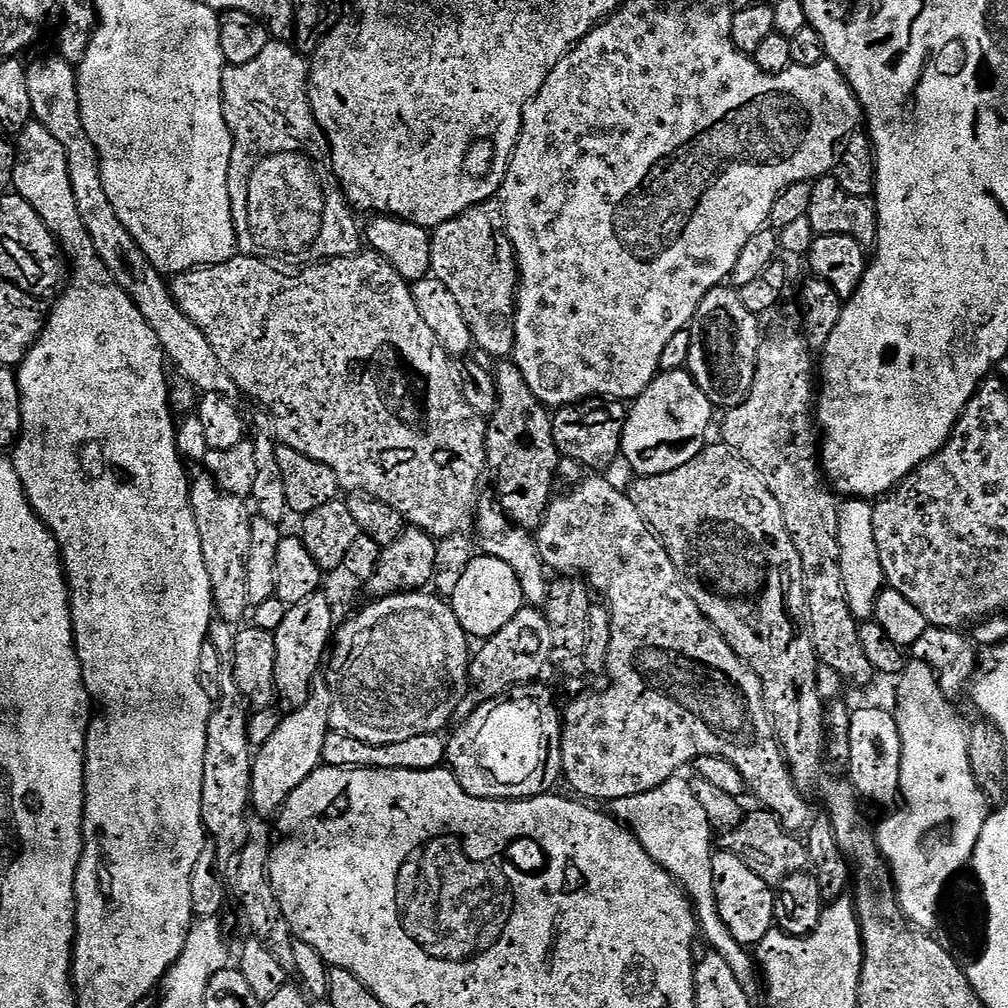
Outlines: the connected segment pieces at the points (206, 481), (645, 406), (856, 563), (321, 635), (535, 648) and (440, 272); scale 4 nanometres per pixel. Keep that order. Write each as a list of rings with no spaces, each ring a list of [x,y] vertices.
[[[206,472],[191,479],[189,500],[202,543],[202,556],[207,573],[210,574],[215,611],[228,623],[239,623],[237,621],[247,615],[249,607],[247,556],[250,548],[252,512],[241,497],[222,491],[213,477]]]
[[[669,369],[659,373],[650,386],[640,397],[633,401],[625,417],[623,438],[621,440],[621,455],[630,462],[634,472],[640,476],[657,476],[677,469],[682,463],[680,448],[692,447],[699,449],[700,441],[700,387],[692,379],[692,373],[687,370]]]
[[[848,498],[843,501],[838,522],[838,546],[840,565],[848,605],[858,618],[868,618],[876,611],[876,600],[886,587],[886,577],[882,558],[878,552],[878,542],[874,536],[873,505],[864,498]]]
[[[323,591],[302,598],[302,602],[288,605],[282,626],[274,633],[274,686],[276,696],[288,703],[289,709],[301,708],[312,692],[312,681],[321,675],[322,665],[334,640],[334,613]]]
[[[536,606],[521,608],[498,634],[487,637],[480,649],[475,649],[468,665],[468,683],[470,690],[465,692],[462,702],[456,708],[455,719],[465,720],[479,704],[485,704],[490,698],[500,696],[517,684],[531,684],[539,681],[544,667],[552,660],[552,639],[550,622],[543,611]]]
[[[493,198],[442,222],[432,232],[431,275],[458,298],[477,349],[496,358],[511,357],[516,341],[516,294],[520,265],[504,226],[504,208]]]

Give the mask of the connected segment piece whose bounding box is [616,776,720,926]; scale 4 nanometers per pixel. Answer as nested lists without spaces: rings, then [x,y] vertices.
[[[675,776],[649,791],[621,797],[616,807],[624,814],[622,818],[625,825],[636,833],[643,848],[671,873],[676,883],[683,888],[688,899],[692,901],[697,925],[704,926],[708,916],[713,922],[720,919],[718,902],[714,898],[712,869],[714,829],[708,823],[708,815],[702,810],[702,802],[698,802],[695,787],[680,779]]]

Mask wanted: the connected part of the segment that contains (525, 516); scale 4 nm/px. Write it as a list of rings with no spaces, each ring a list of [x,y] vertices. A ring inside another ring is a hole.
[[[500,362],[494,368],[496,377],[496,407],[486,424],[486,464],[492,468],[492,480],[500,495],[499,507],[514,524],[529,530],[540,527],[548,501],[554,495],[552,479],[557,479],[557,468],[562,453],[556,449],[552,437],[552,416],[540,403],[534,390],[522,378],[522,370],[514,362]]]

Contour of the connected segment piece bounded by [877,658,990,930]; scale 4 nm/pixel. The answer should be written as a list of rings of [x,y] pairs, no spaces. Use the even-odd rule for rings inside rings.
[[[909,659],[904,667],[904,671],[898,676],[900,685],[896,688],[896,704],[898,709],[898,719],[900,721],[900,737],[902,738],[902,758],[900,759],[900,782],[898,785],[898,796],[904,799],[904,805],[897,810],[893,816],[885,818],[881,824],[878,824],[877,840],[880,843],[880,853],[884,855],[888,862],[889,868],[892,870],[892,879],[896,882],[896,896],[900,899],[900,908],[903,909],[905,916],[922,930],[932,930],[936,924],[936,911],[940,908],[940,895],[944,892],[944,886],[948,882],[954,871],[958,868],[963,869],[968,861],[973,859],[973,852],[976,849],[978,838],[982,834],[982,826],[990,815],[990,808],[987,808],[986,797],[983,788],[977,783],[977,776],[972,772],[970,760],[970,746],[968,745],[968,733],[970,731],[969,721],[964,721],[964,716],[947,700],[948,696],[943,688],[939,686],[939,678],[935,669],[926,660]],[[944,820],[952,820],[952,840],[936,840],[936,844],[948,844],[948,848],[928,848],[928,840],[924,840],[924,833],[935,824],[943,823]]]

